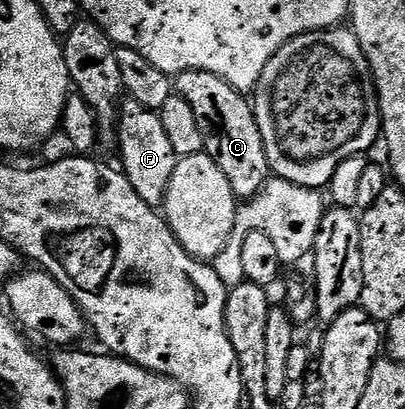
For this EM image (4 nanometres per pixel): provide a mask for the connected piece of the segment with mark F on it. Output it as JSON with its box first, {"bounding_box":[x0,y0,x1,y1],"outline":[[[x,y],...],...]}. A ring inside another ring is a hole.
{"bounding_box":[116,100,179,207],"outline":[[[133,100],[123,101],[116,114],[116,142],[119,145],[118,154],[122,157],[122,173],[130,181],[132,188],[136,188],[140,200],[157,207],[158,201],[170,190],[172,172],[179,159],[168,140],[159,111],[150,110]]]}

